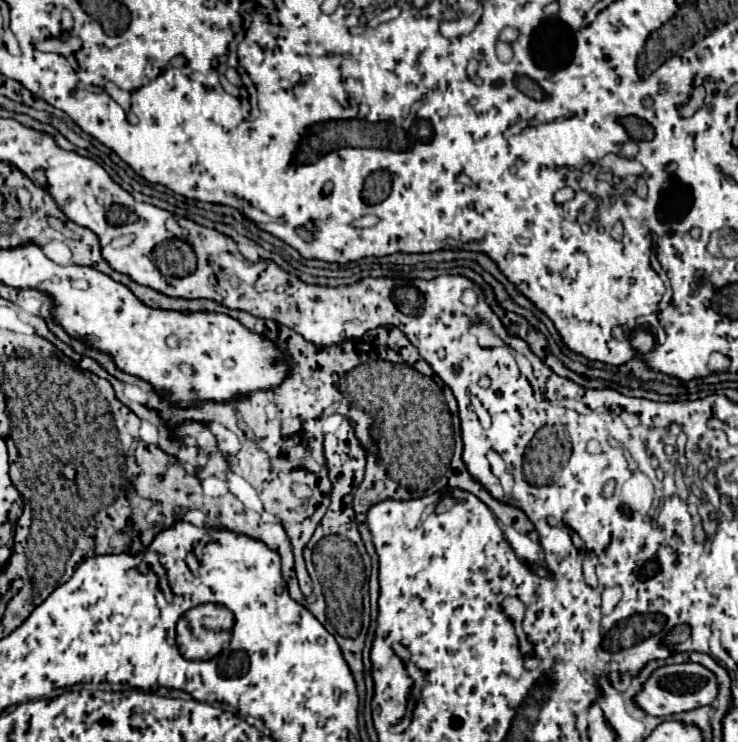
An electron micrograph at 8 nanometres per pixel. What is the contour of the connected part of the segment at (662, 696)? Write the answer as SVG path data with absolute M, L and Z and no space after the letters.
M674 664L674 666L664 666L652 672L648 682L642 686L640 694L636 696L636 702L640 708L652 716L670 716L678 712L688 712L700 706L708 706L716 700L718 696L718 682L716 676L704 668L702 664Z

